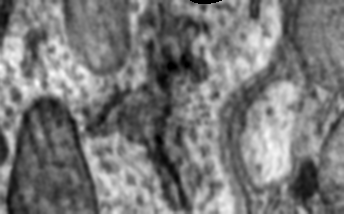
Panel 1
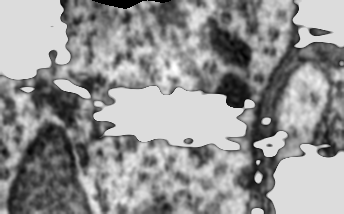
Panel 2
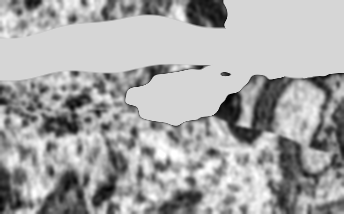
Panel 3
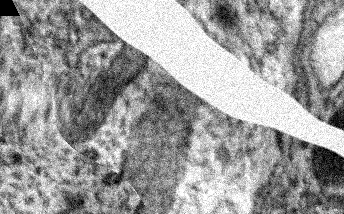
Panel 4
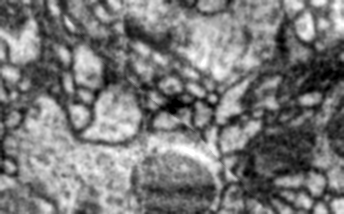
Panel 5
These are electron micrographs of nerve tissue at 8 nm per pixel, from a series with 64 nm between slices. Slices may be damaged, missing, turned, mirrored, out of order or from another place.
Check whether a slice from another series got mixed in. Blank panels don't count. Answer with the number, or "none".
5

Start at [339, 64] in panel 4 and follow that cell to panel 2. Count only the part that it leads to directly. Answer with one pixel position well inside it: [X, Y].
[303, 107]

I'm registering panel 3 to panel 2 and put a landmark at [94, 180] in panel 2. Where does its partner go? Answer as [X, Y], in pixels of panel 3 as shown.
[110, 210]

